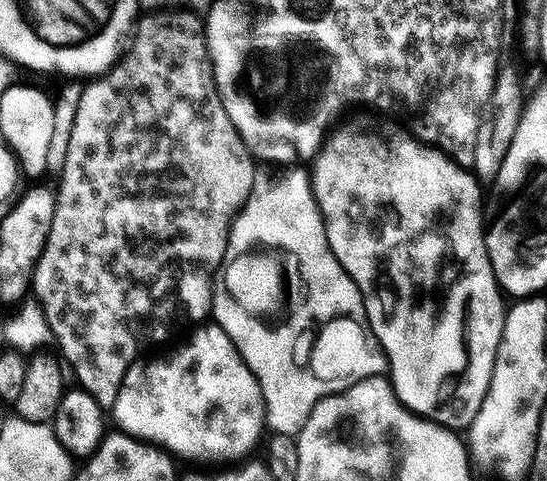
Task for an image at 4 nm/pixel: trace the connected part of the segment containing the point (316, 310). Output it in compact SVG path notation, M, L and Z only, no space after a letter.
M297 169L286 170L289 171L286 175L270 183L258 182L241 209L233 215L229 224L229 240L225 244L225 258L219 268L219 285L213 288L211 319L225 330L227 337L231 337L261 390L264 426L275 435L296 436L318 401L363 381L365 373L363 377L357 377L357 382L354 379L323 379L313 375L313 359L309 359L309 379L305 379L303 339L323 333L331 321L360 320L363 308L355 281L351 281L329 248L325 222L321 220L317 198L313 195L310 172L293 170Z

